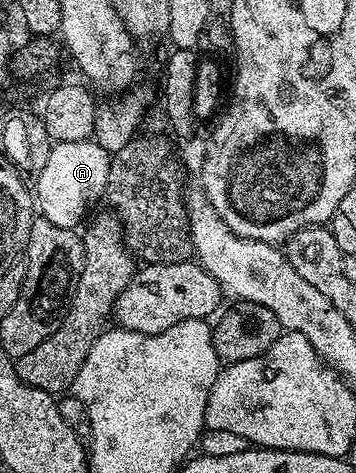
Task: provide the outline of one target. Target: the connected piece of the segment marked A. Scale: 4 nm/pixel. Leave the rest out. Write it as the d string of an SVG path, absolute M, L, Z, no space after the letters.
M94 139L56 142L35 186L35 205L40 216L60 229L77 229L90 216L89 208L105 196L110 156Z

